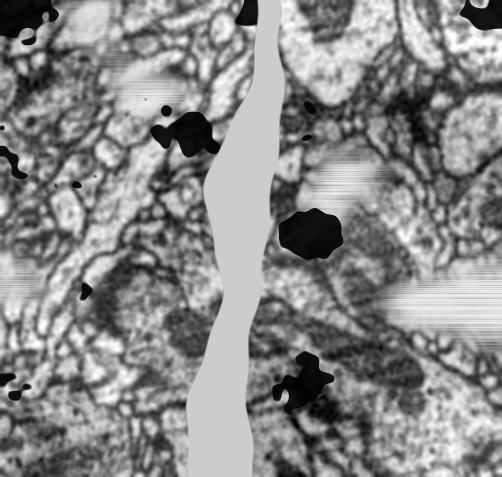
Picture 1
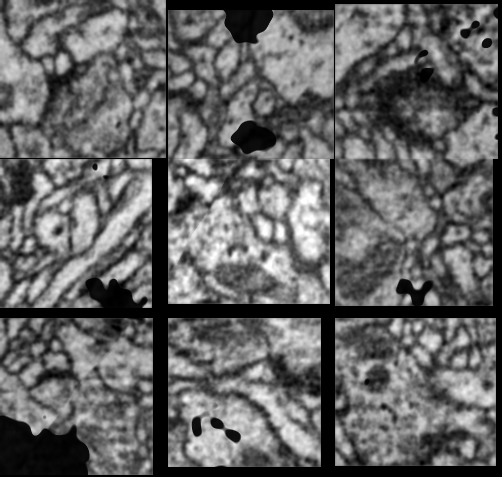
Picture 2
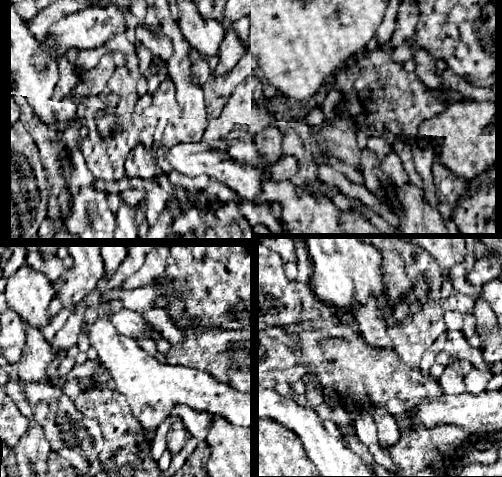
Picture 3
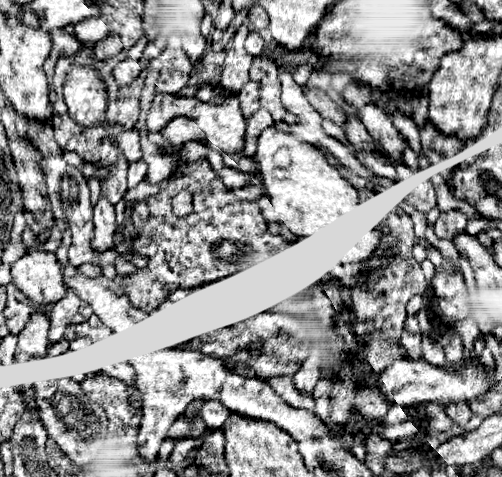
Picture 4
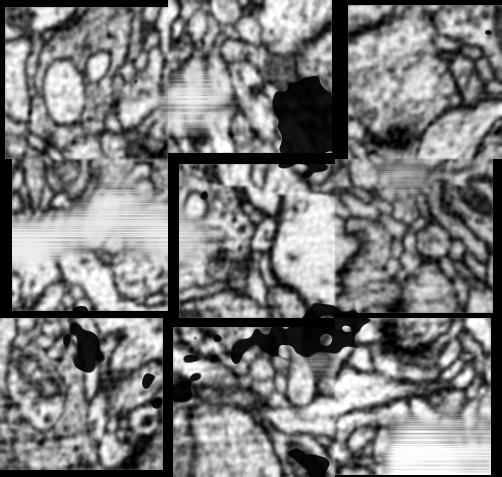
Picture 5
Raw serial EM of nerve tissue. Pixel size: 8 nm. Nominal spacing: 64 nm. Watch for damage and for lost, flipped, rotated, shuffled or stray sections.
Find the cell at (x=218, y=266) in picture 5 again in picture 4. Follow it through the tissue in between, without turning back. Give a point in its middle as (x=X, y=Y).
(x=223, y=237)

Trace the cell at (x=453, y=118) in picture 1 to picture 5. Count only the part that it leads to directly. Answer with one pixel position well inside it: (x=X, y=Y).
(x=449, y=143)

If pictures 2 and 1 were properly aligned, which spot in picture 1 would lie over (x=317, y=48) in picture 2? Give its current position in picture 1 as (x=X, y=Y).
(x=332, y=40)

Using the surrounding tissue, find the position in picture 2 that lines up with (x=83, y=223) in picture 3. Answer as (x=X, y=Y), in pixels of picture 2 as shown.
(x=39, y=231)

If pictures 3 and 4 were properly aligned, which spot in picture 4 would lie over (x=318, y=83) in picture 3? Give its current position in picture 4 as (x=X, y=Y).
(x=306, y=33)

